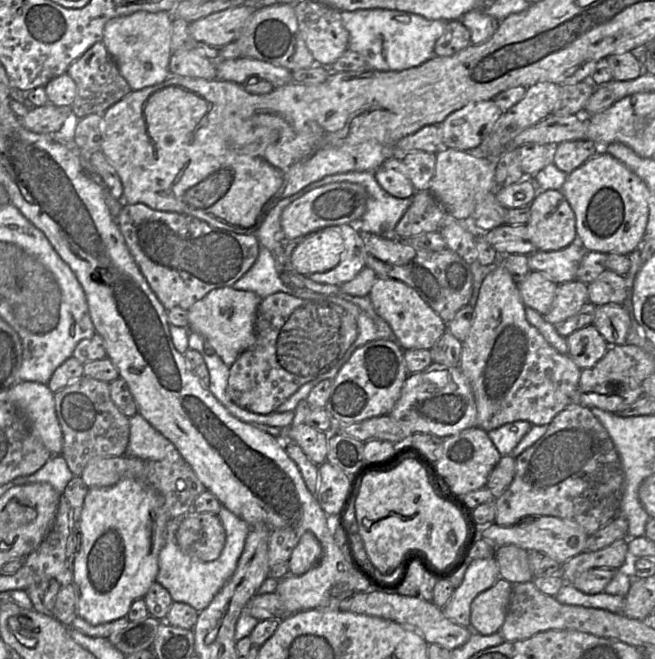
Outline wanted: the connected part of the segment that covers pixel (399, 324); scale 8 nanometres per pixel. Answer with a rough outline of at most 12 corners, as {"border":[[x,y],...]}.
{"border":[[403,282],[368,296],[403,350],[430,350],[447,324]]}

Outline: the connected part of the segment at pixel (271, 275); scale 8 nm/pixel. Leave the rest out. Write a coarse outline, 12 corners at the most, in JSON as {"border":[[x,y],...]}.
{"border":[[260,247],[253,266],[232,287],[262,299],[284,292],[302,299],[326,295],[283,284],[274,255]]}

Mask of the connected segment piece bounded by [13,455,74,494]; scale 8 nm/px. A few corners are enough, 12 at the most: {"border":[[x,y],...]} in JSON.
{"border":[[53,455],[38,471],[13,484],[48,483],[62,494],[73,477]]}

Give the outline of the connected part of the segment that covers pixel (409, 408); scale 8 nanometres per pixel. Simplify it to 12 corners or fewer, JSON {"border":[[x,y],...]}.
{"border":[[433,363],[388,414],[408,436],[477,426],[469,381]]}

